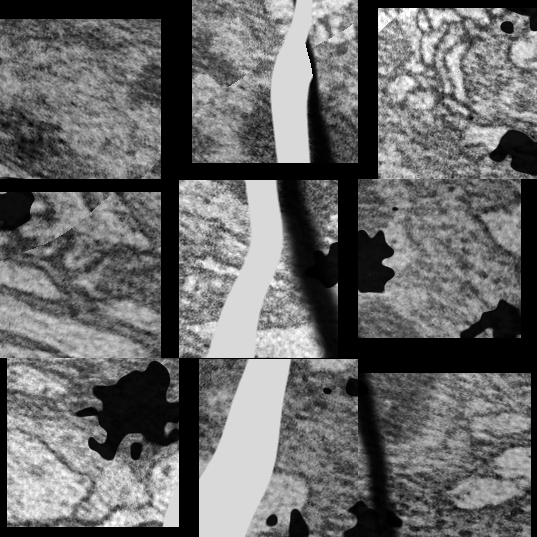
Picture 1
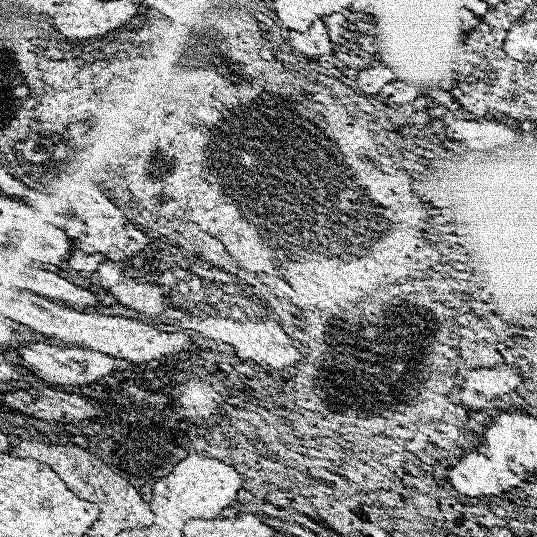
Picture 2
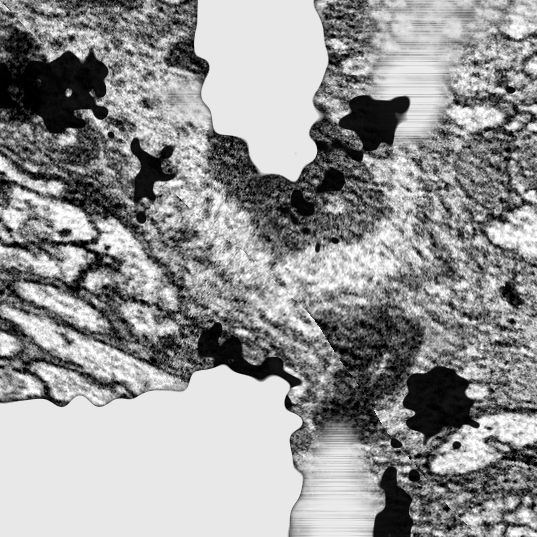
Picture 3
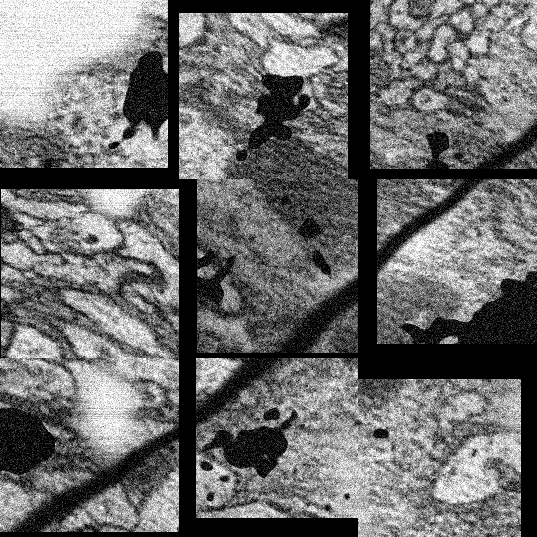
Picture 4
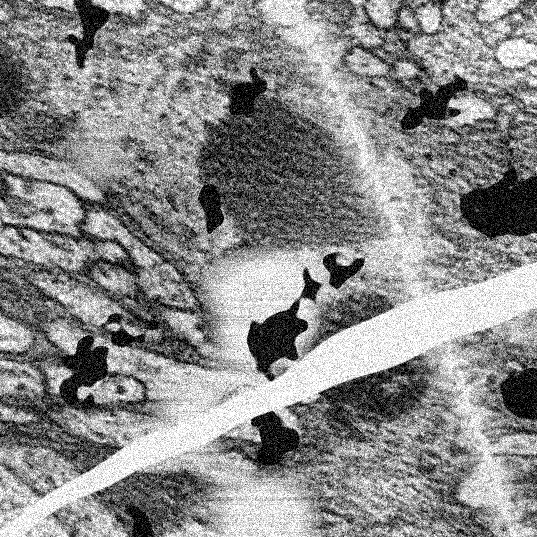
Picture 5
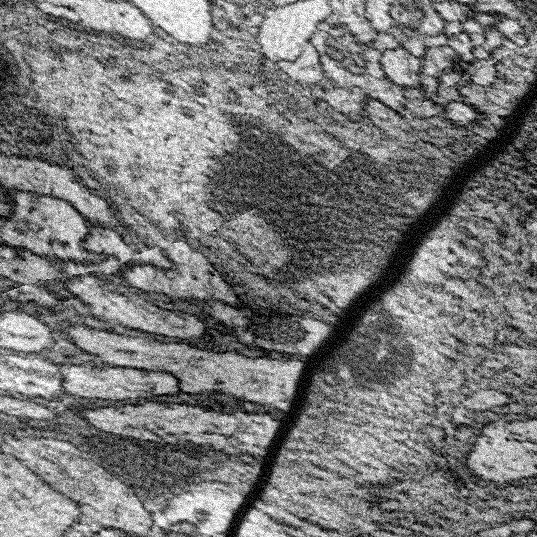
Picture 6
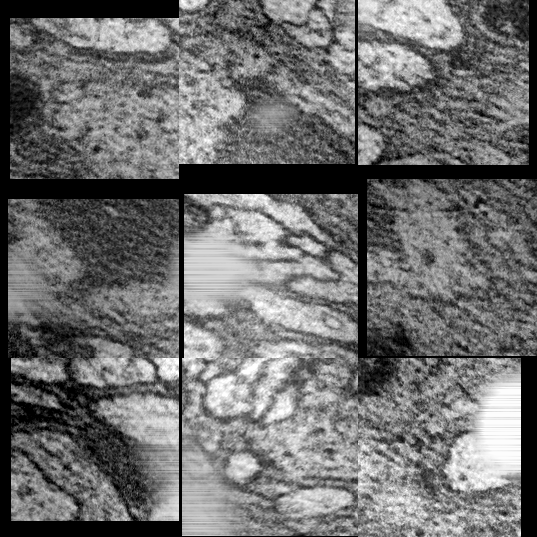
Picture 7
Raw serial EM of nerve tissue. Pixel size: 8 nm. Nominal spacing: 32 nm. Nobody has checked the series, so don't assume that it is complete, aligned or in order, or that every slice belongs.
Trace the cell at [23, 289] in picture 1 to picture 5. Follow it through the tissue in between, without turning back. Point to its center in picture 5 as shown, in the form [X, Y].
[82, 302]

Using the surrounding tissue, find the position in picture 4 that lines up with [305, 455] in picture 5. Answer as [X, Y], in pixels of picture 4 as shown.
[314, 381]

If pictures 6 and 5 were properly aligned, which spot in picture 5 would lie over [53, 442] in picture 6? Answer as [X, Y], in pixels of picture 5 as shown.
[39, 449]

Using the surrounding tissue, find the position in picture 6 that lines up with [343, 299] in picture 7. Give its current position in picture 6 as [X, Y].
[189, 296]

